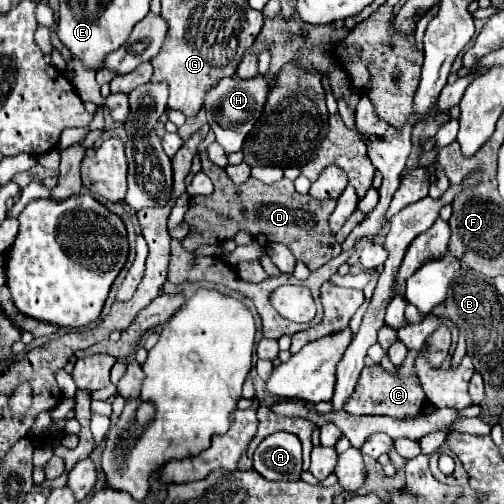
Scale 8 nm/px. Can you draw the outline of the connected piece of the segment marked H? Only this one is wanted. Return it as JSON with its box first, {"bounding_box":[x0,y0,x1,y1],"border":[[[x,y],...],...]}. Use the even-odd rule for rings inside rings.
{"bounding_box":[203,75,275,153],"border":[[[257,75],[253,79],[239,79],[239,77],[227,77],[217,81],[207,93],[205,93],[205,103],[203,109],[207,111],[207,123],[215,131],[217,143],[227,151],[235,153],[243,147],[245,137],[253,129],[257,117],[263,113],[267,95],[271,85],[275,83],[275,77],[267,75]]]}

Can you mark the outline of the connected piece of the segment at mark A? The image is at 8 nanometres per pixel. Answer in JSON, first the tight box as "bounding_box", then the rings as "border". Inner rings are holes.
{"bounding_box":[253,433,301,481],"border":[[[273,433],[253,455],[253,469],[269,481],[297,481],[301,475],[301,441],[297,435]]]}

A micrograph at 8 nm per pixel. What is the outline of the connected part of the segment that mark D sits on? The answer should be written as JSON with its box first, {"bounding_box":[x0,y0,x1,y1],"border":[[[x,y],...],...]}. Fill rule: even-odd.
{"bounding_box":[181,151,341,271],"border":[[[201,151],[199,155],[203,163],[203,173],[213,181],[215,191],[209,197],[191,197],[189,211],[185,213],[185,221],[189,223],[191,231],[181,241],[183,249],[195,251],[201,245],[221,245],[233,239],[239,231],[245,231],[253,239],[257,239],[257,243],[261,243],[263,247],[269,243],[287,245],[295,255],[295,259],[305,263],[309,271],[319,269],[323,263],[341,253],[341,245],[329,233],[327,223],[329,215],[335,209],[333,199],[317,201],[309,195],[299,195],[293,187],[293,181],[287,177],[283,177],[273,185],[265,185],[249,177],[245,183],[235,187],[233,181],[227,177],[225,169],[211,163],[205,151]]]}

